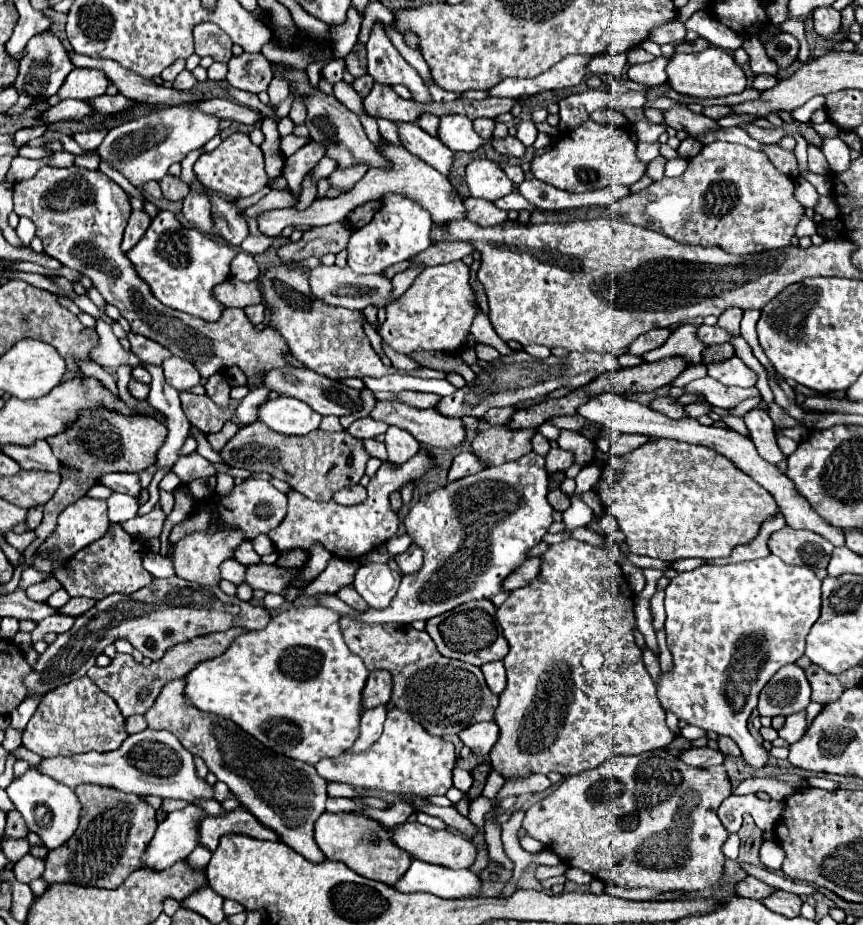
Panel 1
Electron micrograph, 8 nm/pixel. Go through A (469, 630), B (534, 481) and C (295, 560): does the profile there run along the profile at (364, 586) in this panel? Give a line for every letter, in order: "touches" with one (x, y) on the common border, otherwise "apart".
A: apart
B: touches (391, 599)
C: apart

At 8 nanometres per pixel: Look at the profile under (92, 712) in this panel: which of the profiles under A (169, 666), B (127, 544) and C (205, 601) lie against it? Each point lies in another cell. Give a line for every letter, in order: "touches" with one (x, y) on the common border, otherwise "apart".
A: touches (107, 694)
B: apart
C: touches (64, 684)

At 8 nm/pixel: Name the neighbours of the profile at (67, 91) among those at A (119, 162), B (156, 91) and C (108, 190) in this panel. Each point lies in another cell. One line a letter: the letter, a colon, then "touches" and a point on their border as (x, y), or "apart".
A: apart
B: touches (94, 68)
C: apart

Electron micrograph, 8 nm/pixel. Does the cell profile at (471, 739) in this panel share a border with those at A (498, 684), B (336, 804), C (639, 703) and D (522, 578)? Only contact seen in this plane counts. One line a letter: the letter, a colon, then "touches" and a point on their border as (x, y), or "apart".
A: apart
B: apart
C: touches (497, 738)
D: apart

